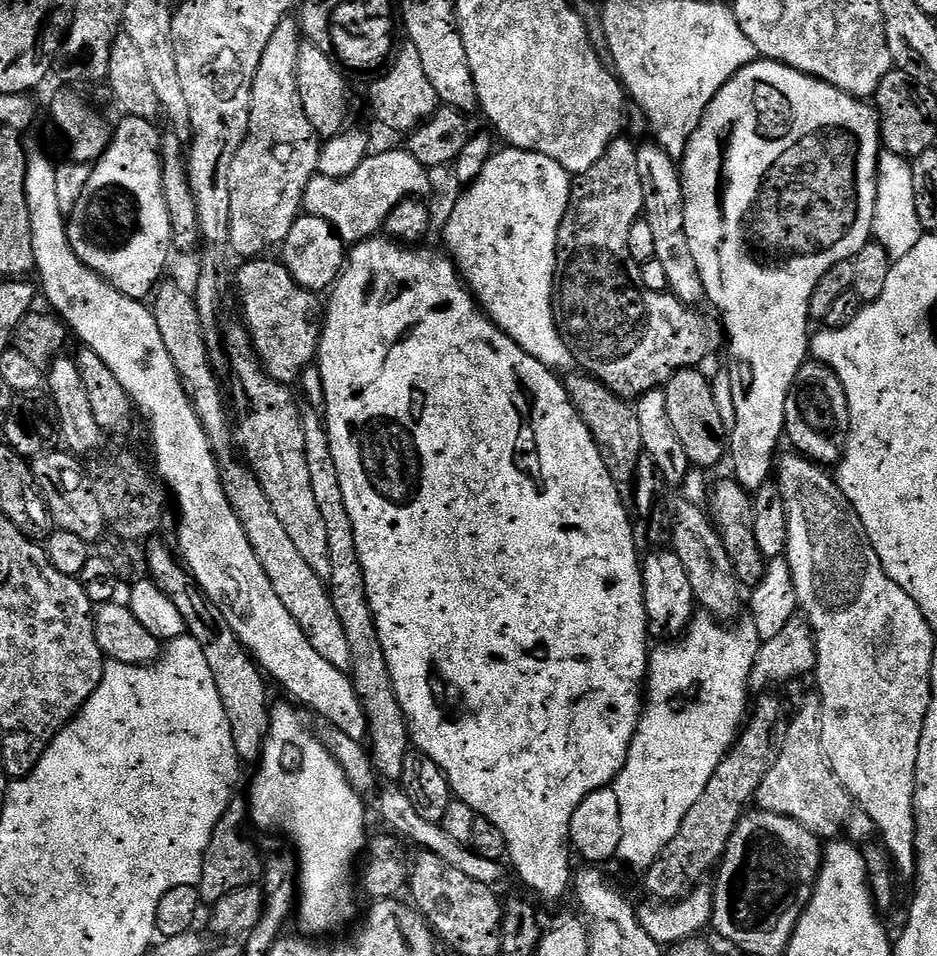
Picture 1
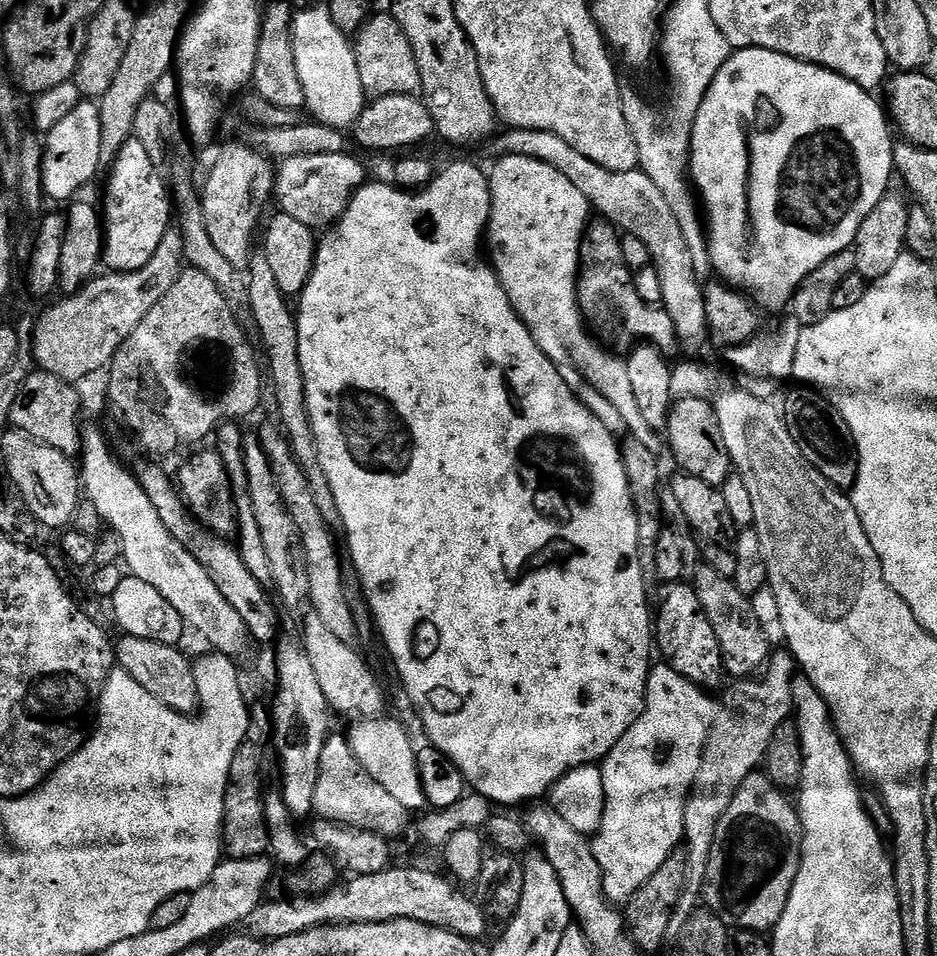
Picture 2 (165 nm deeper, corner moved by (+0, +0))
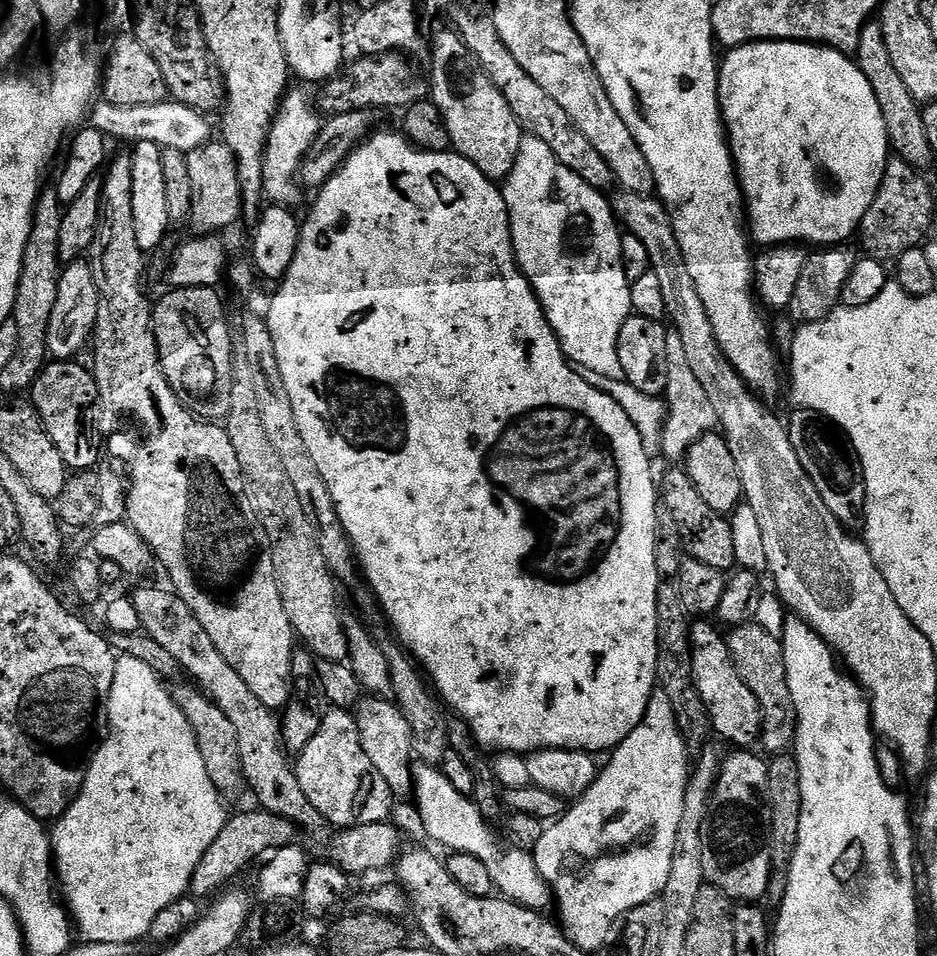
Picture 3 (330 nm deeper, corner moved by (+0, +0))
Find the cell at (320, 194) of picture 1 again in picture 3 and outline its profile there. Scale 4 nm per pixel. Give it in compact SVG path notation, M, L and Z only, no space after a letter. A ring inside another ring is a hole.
M293 87L281 100L280 111L268 132L268 145L264 147L264 195L273 205L290 209L295 209L296 203L300 200L300 167L310 146L314 146L322 127L321 117L313 101L311 104L307 94L302 89L295 88Z

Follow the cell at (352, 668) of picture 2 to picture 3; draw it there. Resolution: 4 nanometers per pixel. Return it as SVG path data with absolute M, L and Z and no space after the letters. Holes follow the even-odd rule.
M388 698L361 699L354 715L362 742L362 750L366 750L366 758L370 758L370 762L374 762L374 770L378 770L378 774L382 774L382 778L386 778L386 786L390 786L393 797L411 797L414 792L412 783L414 753L410 722L406 722L406 718L402 718L399 708Z

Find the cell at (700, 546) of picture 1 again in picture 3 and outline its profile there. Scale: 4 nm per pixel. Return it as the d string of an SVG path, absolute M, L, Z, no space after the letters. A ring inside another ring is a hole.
M755 622L733 627L727 633L726 639L730 646L730 654L734 658L734 666L738 674L742 674L742 682L746 682L746 686L754 690L754 698L758 698L761 715L758 740L761 745L764 743L763 751L769 757L787 753L796 739L796 711L786 678L782 640L768 634Z

